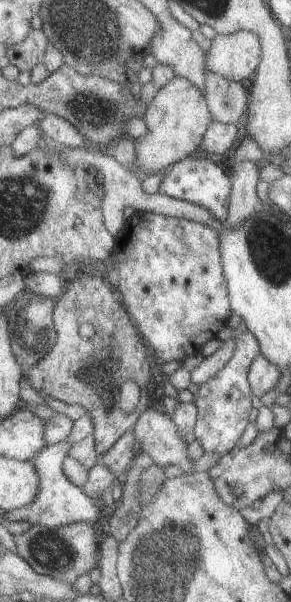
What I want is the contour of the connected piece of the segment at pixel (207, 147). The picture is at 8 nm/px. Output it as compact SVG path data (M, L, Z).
M213 120L209 124L208 131L204 133L200 148L208 153L225 155L232 152L238 144L237 125L234 123L223 123Z

